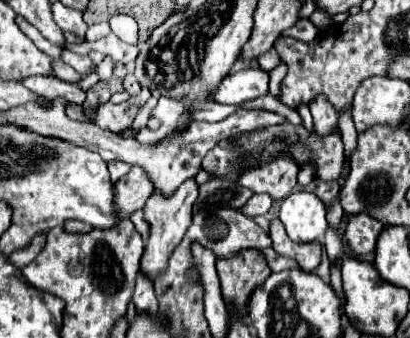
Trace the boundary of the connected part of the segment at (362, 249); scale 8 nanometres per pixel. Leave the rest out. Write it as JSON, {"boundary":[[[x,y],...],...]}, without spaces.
{"boundary":[[[367,214],[351,216],[347,224],[347,238],[349,238],[349,246],[353,254],[359,256],[359,254],[373,252],[381,230],[383,230],[383,224]]]}

